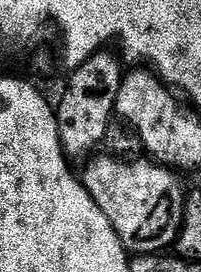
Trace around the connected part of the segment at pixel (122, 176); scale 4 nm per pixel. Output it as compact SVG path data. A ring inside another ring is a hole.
M94 155L85 162L86 170L80 173L80 180L92 195L96 207L108 215L108 223L122 240L122 246L134 255L158 255L169 250L178 237L178 229L182 226L182 203L184 188L178 182L179 174L155 163L150 159L124 161L109 155Z

